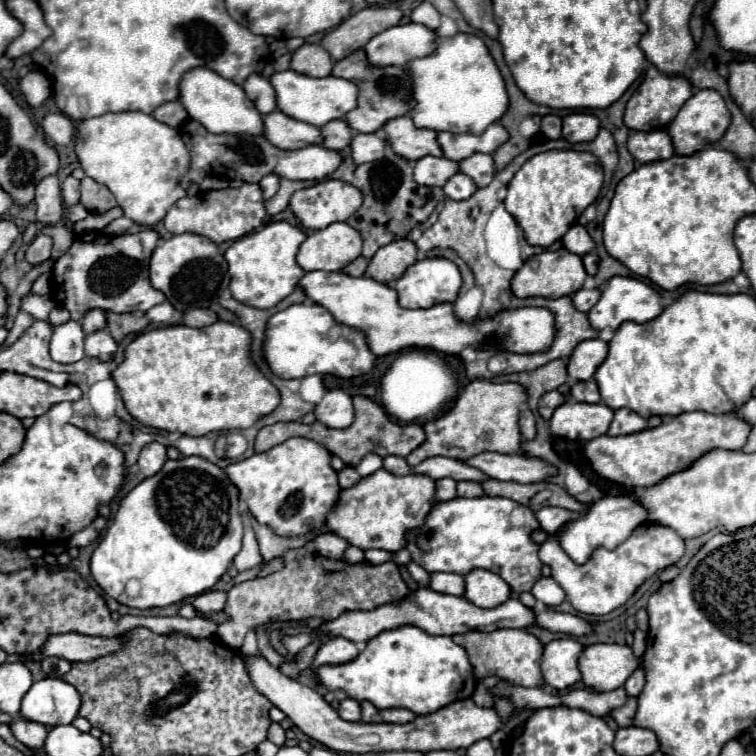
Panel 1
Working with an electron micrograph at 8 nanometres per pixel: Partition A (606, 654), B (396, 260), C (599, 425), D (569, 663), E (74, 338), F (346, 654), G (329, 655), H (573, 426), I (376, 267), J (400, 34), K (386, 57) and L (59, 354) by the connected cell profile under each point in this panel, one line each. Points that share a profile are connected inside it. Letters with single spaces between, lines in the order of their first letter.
A
B I
C H
D
E L
F G
J K

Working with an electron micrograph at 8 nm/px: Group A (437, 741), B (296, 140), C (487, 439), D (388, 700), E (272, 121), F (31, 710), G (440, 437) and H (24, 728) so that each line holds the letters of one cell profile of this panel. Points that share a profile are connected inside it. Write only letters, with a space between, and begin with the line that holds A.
A
B E
C G
D
F
H

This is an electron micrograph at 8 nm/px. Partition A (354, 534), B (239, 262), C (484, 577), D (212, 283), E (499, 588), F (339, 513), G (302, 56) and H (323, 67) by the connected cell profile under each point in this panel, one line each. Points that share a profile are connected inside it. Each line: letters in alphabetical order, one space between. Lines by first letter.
A F
B
C E
D
G H

